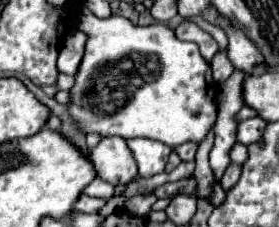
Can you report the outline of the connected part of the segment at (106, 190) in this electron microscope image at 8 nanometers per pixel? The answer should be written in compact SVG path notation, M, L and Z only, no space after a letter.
M99 175L83 189L85 195L91 197L103 197L103 199L111 199L113 197L113 185L109 185L107 181L103 181Z

